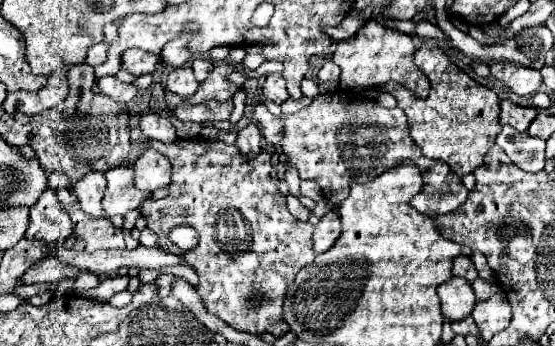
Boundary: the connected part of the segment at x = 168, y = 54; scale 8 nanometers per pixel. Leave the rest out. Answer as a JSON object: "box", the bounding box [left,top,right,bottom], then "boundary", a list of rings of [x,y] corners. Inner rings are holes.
{"box":[160,35,190,67],"boundary":[[[182,35],[182,37],[166,43],[164,49],[162,49],[162,53],[160,53],[160,59],[168,67],[182,67],[190,59],[188,35]]]}

